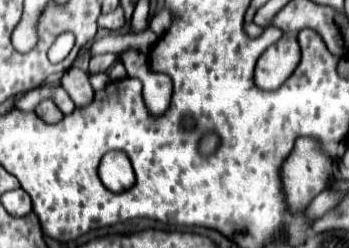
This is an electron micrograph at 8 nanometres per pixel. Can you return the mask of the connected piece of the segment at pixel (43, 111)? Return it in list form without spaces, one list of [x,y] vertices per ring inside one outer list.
[[[45,99],[45,101],[41,101],[41,103],[37,105],[35,113],[37,113],[43,121],[47,121],[47,123],[57,123],[57,121],[63,117],[61,109],[55,107],[55,101],[53,101],[53,99]]]

